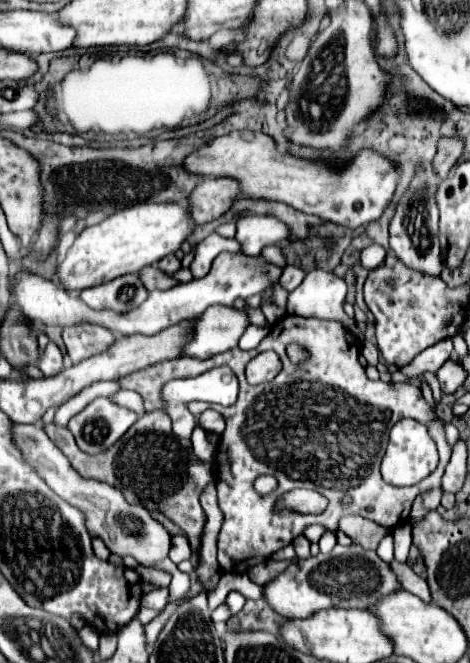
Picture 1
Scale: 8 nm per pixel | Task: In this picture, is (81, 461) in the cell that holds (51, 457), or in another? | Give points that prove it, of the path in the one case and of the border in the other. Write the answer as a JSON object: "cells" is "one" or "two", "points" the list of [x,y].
{"cells":"two","points":[[40,425],[43,427],[48,439],[51,439],[52,443],[55,443],[55,446],[67,456],[71,466],[81,476],[100,480],[113,486]]}

